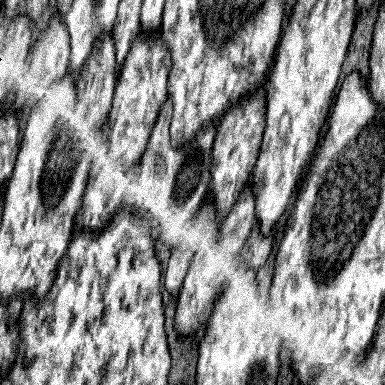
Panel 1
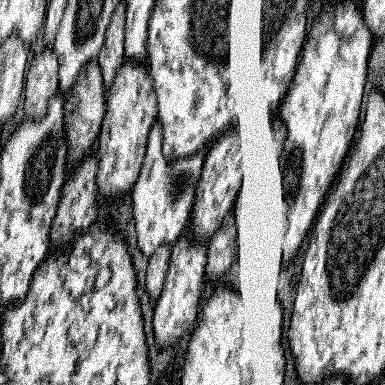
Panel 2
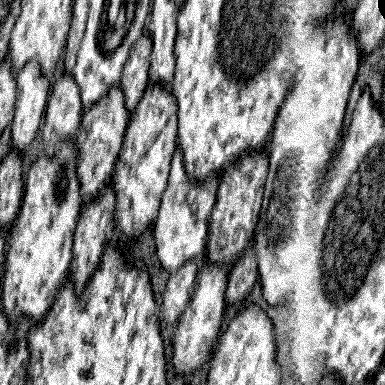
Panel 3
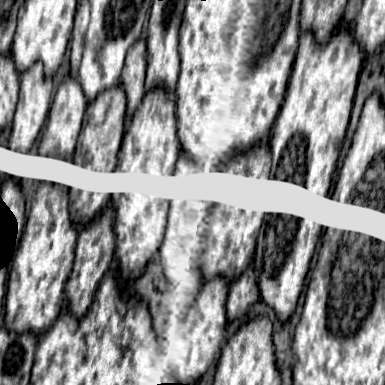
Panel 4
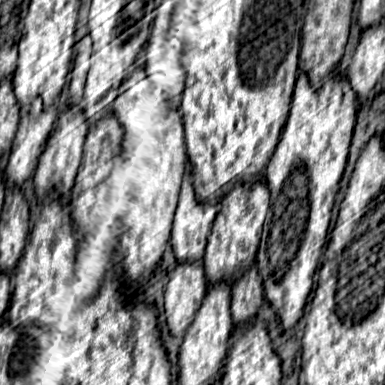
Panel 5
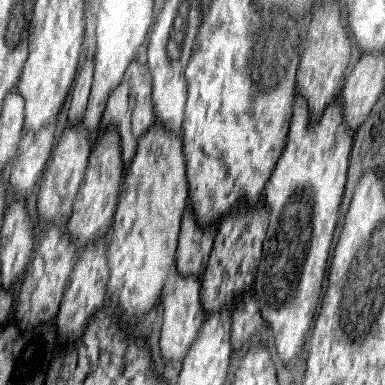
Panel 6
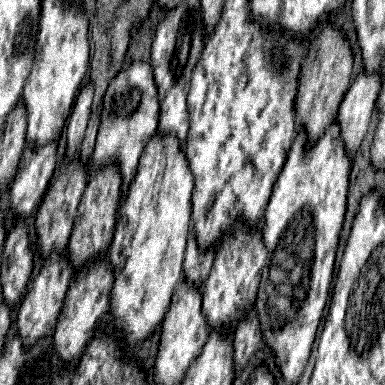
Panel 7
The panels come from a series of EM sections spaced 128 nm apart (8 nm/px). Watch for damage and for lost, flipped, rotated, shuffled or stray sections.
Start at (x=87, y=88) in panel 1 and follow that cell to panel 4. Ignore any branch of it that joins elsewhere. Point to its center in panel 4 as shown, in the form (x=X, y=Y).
(x=103, y=129)

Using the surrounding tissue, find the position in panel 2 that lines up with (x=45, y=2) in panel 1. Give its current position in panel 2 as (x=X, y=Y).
(x=34, y=7)

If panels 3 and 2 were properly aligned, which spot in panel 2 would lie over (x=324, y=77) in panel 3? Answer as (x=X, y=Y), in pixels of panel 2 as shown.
(x=342, y=85)

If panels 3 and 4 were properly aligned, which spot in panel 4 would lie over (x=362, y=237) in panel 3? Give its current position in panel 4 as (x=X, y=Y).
(x=362, y=252)

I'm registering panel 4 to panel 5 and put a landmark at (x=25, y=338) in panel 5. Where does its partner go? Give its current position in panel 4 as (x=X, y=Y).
(x=24, y=350)

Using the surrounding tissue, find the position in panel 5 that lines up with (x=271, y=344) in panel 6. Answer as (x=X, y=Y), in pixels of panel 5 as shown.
(x=273, y=337)

